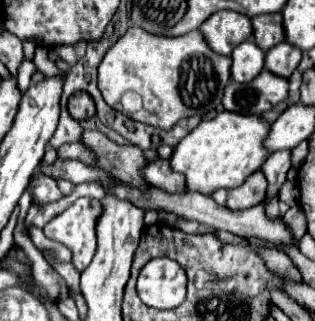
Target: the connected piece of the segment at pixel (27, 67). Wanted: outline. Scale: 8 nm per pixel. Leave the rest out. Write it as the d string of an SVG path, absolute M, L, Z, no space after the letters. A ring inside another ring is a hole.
M24 60L22 66L20 66L20 70L18 70L18 76L16 76L16 82L18 82L18 88L20 88L22 94L28 90L30 78L32 78L34 72L36 72L36 66L30 60Z

